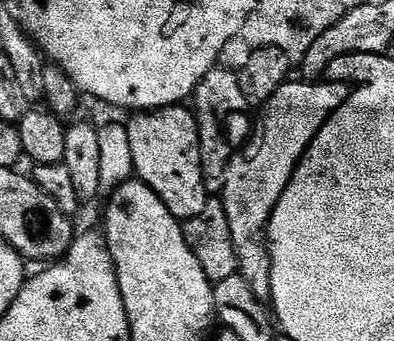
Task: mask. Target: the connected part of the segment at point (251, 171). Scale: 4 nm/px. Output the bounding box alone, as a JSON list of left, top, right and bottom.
[220,82,352,305]

